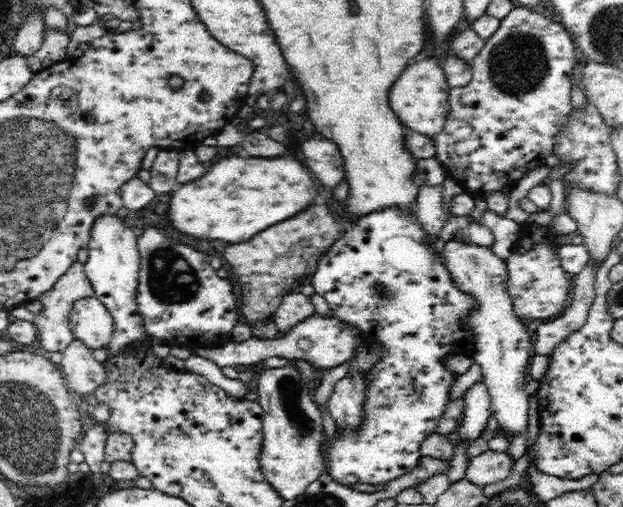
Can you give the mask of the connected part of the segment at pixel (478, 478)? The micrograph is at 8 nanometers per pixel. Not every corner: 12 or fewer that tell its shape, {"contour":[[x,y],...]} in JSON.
{"contour":[[485,450],[465,470],[485,487],[504,480],[515,463],[508,451]]}

